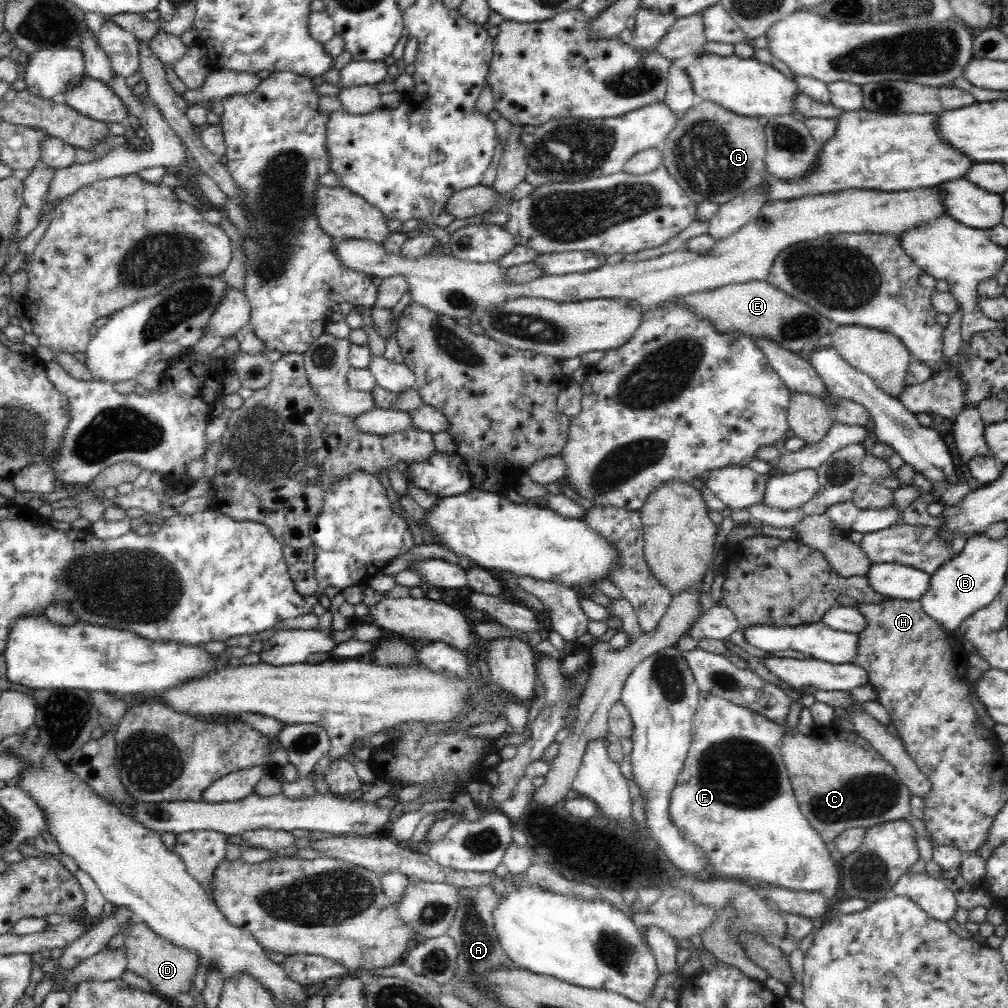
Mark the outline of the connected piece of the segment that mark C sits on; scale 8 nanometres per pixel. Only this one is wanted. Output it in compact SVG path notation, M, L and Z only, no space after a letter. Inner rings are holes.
M837 723L816 728L810 735L800 734L797 729L786 730L781 747L781 756L789 775L798 808L812 829L825 843L835 842L836 838L852 828L865 830L877 824L893 820L908 819L910 816L911 792L902 783L898 772L876 749L856 733L848 734Z

